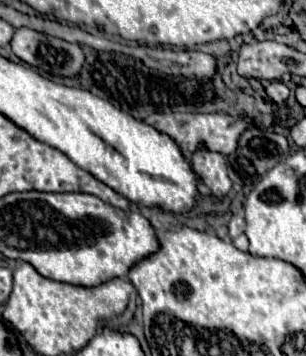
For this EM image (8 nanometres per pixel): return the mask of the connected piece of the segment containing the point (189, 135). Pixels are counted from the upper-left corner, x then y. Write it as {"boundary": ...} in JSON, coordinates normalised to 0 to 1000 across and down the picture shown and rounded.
{"boundary":[[[503,317],[477,334],[484,351],[497,351],[503,362],[556,379],[595,419],[601,441],[621,447],[627,430],[641,424],[641,413],[654,402],[667,402],[673,413],[686,413],[693,424],[712,424],[725,435],[752,435],[771,413],[778,413],[778,385],[817,362],[817,357],[837,357],[837,346],[817,334],[817,329],[758,329],[758,323],[739,323],[739,317]]]}

